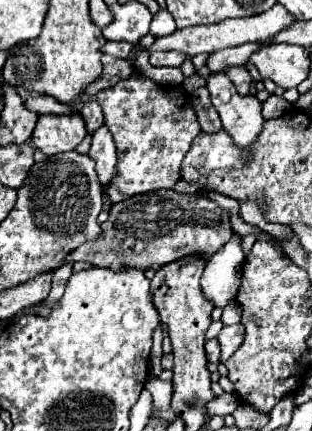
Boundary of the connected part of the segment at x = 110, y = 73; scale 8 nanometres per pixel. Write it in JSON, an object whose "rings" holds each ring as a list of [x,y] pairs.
{"rings":[[[103,55],[101,63],[103,63],[103,75],[99,75],[99,79],[95,79],[95,83],[91,83],[91,87],[87,87],[87,95],[95,95],[103,89],[109,89],[117,81],[127,79],[133,73],[133,67],[125,59]]]}

